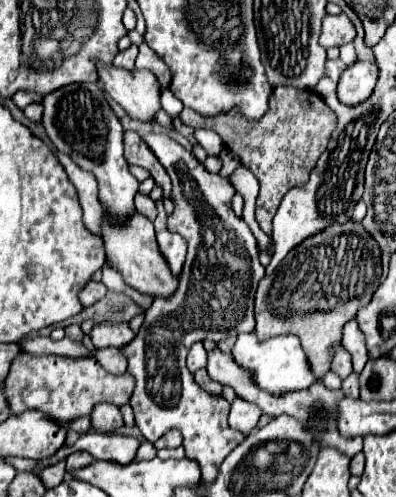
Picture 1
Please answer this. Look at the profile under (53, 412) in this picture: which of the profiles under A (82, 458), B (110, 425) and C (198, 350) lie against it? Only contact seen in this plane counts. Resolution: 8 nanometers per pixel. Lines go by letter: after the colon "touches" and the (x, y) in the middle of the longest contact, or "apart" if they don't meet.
A: apart
B: touches (103, 402)
C: apart

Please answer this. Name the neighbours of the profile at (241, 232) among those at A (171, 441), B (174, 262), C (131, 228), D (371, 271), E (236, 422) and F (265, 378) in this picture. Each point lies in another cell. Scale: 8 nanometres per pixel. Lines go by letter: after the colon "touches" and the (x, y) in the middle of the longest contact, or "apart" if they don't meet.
A: touches (171, 428)
B: touches (186, 247)
C: touches (173, 290)
D: touches (254, 303)
E: touches (230, 425)
F: touches (244, 332)

